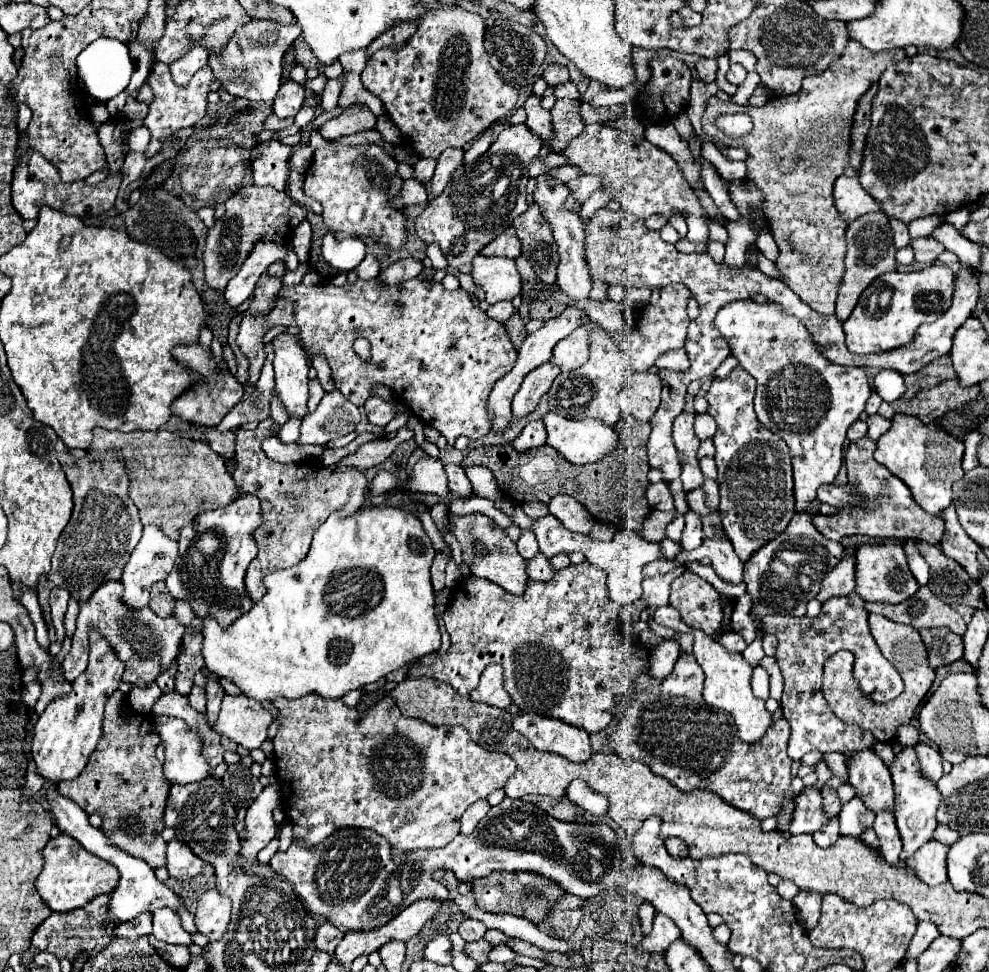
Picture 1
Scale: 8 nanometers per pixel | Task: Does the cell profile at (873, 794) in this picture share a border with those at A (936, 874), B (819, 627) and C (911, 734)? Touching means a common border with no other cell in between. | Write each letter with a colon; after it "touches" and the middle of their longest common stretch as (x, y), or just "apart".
A: apart
B: touches (858, 749)
C: apart

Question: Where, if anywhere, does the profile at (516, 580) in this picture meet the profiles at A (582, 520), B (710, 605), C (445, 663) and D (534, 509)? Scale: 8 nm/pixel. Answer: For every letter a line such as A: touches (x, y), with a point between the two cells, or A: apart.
A: apart
B: apart
C: touches (500, 585)
D: apart

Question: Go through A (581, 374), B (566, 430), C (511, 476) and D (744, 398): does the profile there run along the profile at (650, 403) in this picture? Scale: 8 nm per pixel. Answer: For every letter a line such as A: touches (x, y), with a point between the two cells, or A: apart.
A: touches (619, 394)
B: apart
C: touches (634, 418)
D: apart

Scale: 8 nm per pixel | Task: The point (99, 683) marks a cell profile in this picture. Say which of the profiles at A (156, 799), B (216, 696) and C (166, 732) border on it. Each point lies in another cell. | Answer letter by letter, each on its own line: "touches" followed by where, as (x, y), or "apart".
A: touches (96, 744)
B: apart
C: apart

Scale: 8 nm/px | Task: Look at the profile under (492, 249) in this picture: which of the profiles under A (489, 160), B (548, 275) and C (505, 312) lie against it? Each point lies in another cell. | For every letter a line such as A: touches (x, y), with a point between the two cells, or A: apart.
A: touches (495, 237)
B: touches (518, 238)
C: apart

